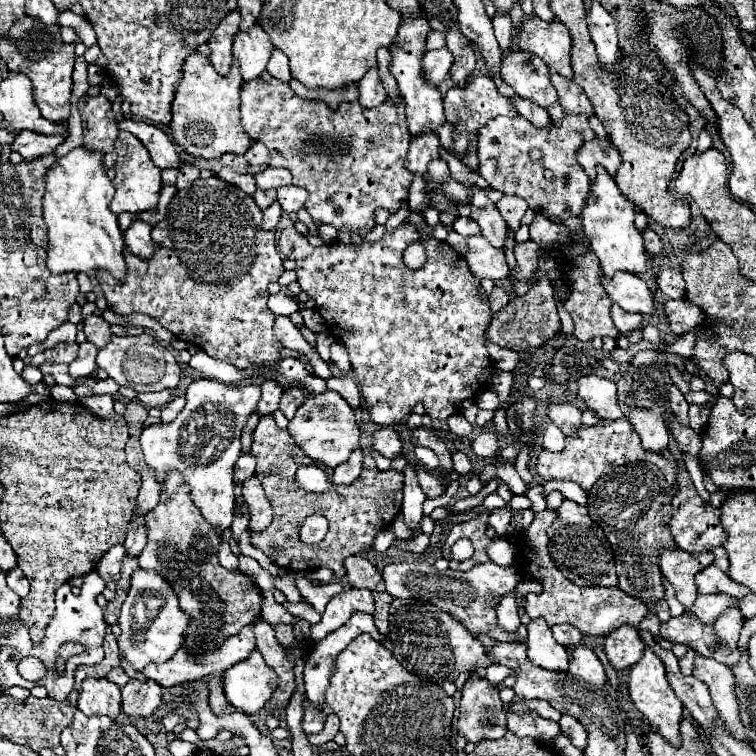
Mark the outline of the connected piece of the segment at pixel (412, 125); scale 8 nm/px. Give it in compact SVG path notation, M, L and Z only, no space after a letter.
M422 15L420 17L406 17L406 19L402 19L396 41L390 45L390 53L392 53L390 71L396 77L398 91L404 99L406 121L408 121L408 129L410 129L412 137L416 137L420 133L434 133L438 127L442 127L446 123L444 109L442 109L442 95L440 95L438 87L434 87L432 83L428 83L424 79L422 67L420 67L420 61L424 55L424 43L426 43L426 37L430 31L432 29Z

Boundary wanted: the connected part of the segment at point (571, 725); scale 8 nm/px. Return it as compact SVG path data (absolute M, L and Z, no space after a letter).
M562 715L562 719L560 719L560 729L570 737L570 741L576 745L576 747L580 747L580 749L584 749L586 747L586 729L580 725L580 721L578 719L574 719L574 717L570 717L570 715Z

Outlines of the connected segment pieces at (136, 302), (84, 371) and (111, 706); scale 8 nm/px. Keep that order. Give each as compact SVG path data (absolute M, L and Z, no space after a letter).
M214 175L210 179L196 179L188 189L174 195L166 217L152 227L154 253L148 261L136 259L136 255L124 249L128 267L126 279L116 281L106 271L98 271L96 277L102 285L108 307L114 309L114 313L144 313L178 339L194 343L208 355L230 361L240 369L248 365L272 365L280 359L278 351L282 349L282 343L272 331L276 315L268 309L268 285L278 281L284 273L282 257L276 251L274 239L274 231L262 229L262 211L254 199Z
M90 341L80 343L78 357L68 365L70 375L72 377L90 377L96 369L96 353L98 353L98 349L94 347L94 343L90 343Z
M86 679L80 689L78 709L84 715L108 715L116 719L122 711L120 687L106 679Z

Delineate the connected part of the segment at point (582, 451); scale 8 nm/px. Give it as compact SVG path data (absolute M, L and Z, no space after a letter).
M626 417L616 419L616 421L600 421L594 427L582 427L574 437L570 437L566 441L566 447L560 453L542 449L538 455L536 467L544 479L578 481L584 489L590 489L604 473L612 471L616 465L632 463L632 461L650 461L650 463L658 465L658 469L664 471L664 475L670 475L670 471L674 467L678 467L678 461L672 457L670 451L666 451L666 455L646 451L640 443L638 433L634 431L634 427L630 425L630 421Z

